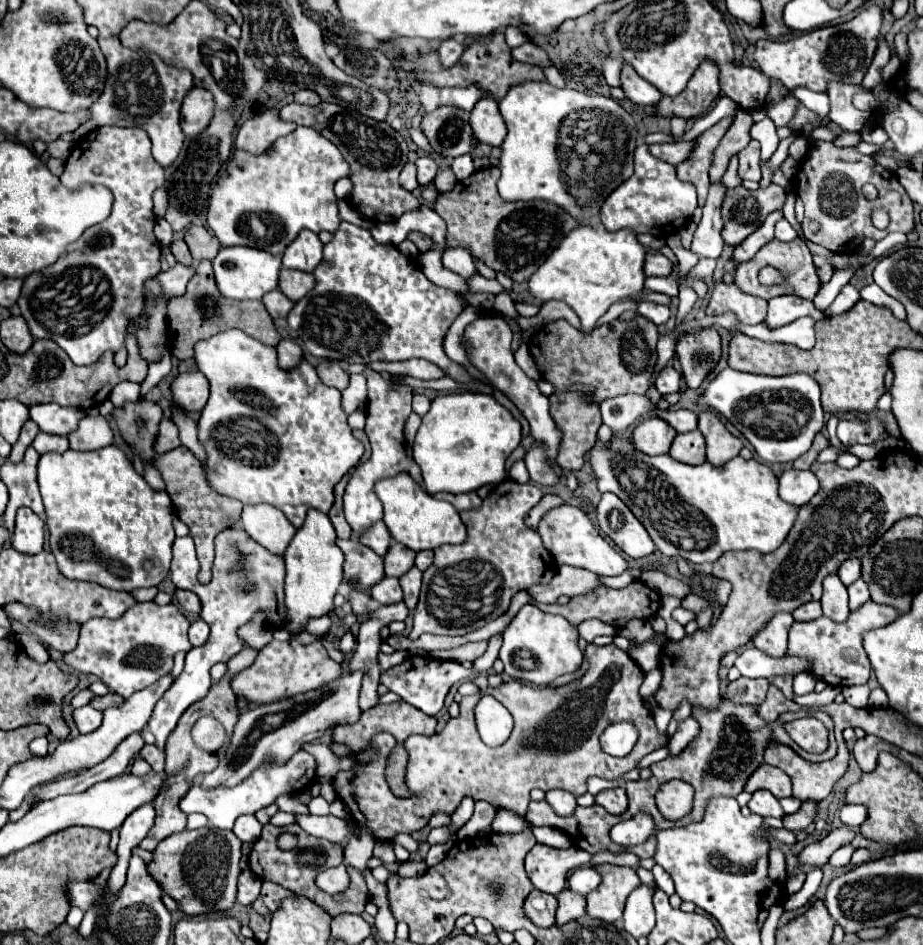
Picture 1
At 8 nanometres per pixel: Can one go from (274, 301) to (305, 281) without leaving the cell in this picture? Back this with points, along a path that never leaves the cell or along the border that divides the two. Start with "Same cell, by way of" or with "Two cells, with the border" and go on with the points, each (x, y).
Two cells, with the border (277, 289), (283, 292), (283, 294), (285, 294), (285, 296), (287, 296), (287, 298), (289, 298), (289, 300), (292, 300), (294, 303)

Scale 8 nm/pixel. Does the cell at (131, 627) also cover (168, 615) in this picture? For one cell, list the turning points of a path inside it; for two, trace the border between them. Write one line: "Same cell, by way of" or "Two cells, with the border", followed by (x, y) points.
Same cell, by way of (147, 617)

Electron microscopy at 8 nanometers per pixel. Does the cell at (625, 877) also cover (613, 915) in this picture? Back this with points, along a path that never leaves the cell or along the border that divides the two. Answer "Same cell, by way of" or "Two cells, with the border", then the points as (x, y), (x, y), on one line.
Same cell, by way of (620, 896)

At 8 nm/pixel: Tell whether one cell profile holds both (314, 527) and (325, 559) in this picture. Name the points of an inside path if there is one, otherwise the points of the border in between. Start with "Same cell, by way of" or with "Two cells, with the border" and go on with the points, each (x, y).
Same cell, by way of (315, 545)

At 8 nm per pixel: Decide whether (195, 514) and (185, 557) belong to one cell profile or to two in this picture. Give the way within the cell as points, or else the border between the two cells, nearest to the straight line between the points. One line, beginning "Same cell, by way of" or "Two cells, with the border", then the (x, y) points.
Two cells, with the border (189, 535), (194, 540), (196, 555), (200, 562), (198, 579), (202, 583), (209, 583), (212, 578), (214, 562), (214, 539), (223, 530)

